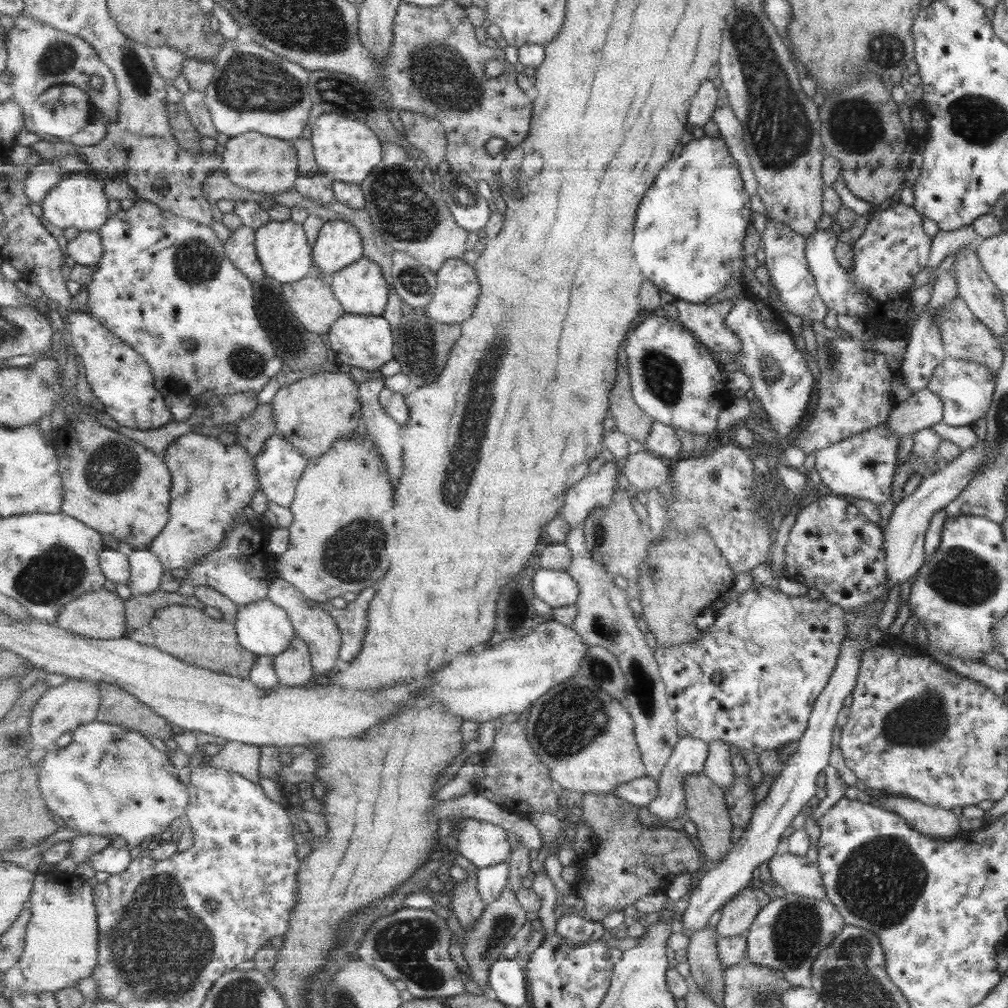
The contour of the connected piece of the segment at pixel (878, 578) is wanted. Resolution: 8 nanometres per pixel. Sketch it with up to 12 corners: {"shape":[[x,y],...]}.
{"shape":[[840,495],[801,506],[781,576],[848,615],[887,592],[883,530]]}

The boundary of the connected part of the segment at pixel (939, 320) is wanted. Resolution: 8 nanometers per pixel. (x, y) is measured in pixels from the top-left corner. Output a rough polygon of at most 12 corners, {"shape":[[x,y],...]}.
{"shape":[[962,297],[936,307],[948,357],[982,364],[997,380],[1002,339]]}

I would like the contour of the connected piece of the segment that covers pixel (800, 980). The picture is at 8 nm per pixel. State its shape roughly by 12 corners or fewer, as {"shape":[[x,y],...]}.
{"shape":[[797,893],[760,909],[747,958],[792,987],[811,986],[840,936],[829,901]]}

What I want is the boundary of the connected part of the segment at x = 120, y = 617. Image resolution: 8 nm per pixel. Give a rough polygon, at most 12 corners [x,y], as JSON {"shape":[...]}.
{"shape":[[102,588],[70,602],[58,625],[98,640],[128,635],[126,600]]}

